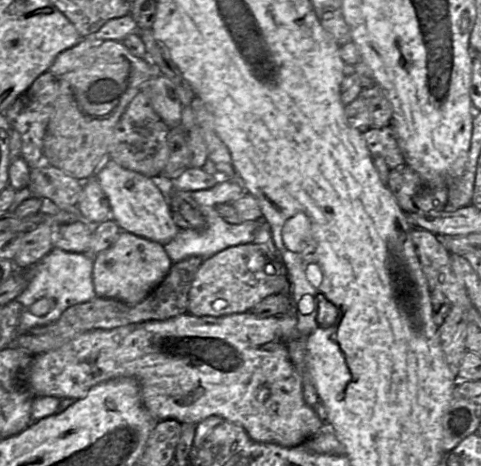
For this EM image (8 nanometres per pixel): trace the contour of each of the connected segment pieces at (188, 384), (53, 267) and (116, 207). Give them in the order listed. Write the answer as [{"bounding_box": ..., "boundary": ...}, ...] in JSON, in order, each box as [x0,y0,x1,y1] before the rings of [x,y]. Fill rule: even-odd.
[{"bounding_box":[27,312,323,447],"boundary":[[[187,312],[163,321],[92,330],[58,349],[34,355],[27,372],[27,387],[35,396],[79,400],[86,397],[92,387],[118,377],[137,380],[143,406],[158,421],[198,424],[209,416],[219,416],[242,426],[254,442],[284,447],[301,445],[323,425],[315,410],[304,400],[301,376],[292,364],[284,342],[281,317],[258,317],[251,312],[197,317]]]},{"bounding_box":[14,248,97,334],"boundary":[[[54,248],[31,268],[26,269],[29,273],[28,286],[14,299],[22,305],[18,334],[34,327],[51,324],[58,320],[69,307],[88,302],[97,297],[92,277],[93,265],[94,256],[90,254],[78,254]],[[42,298],[49,299],[52,308],[44,315],[35,315],[31,311],[31,306]]]},{"bounding_box":[95,158,180,246],"boundary":[[[109,158],[104,160],[95,177],[109,200],[111,218],[122,231],[157,242],[162,246],[177,235],[180,228],[172,219],[169,200],[165,194],[166,188],[158,180],[125,169]]]}]

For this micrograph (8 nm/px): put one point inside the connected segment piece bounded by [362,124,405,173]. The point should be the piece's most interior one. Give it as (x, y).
(382, 141)

